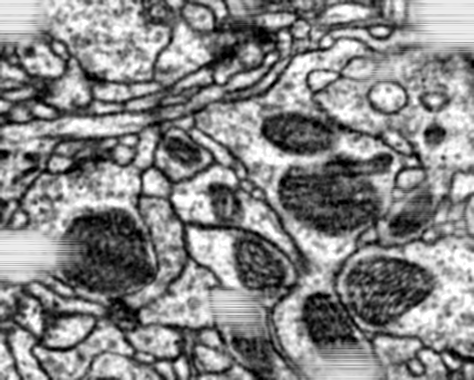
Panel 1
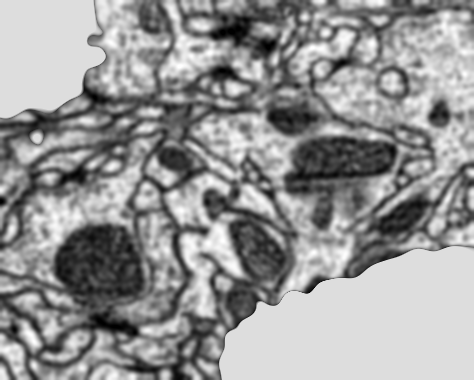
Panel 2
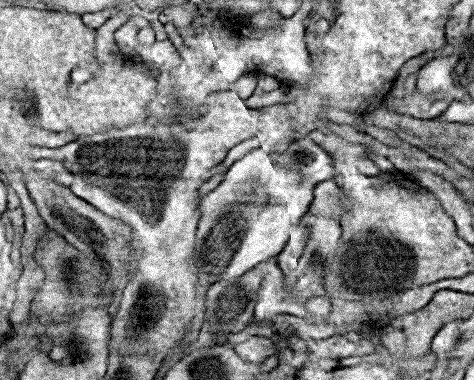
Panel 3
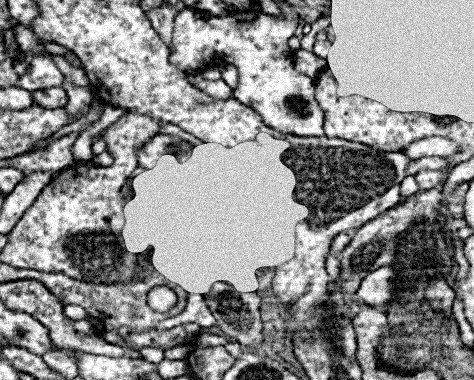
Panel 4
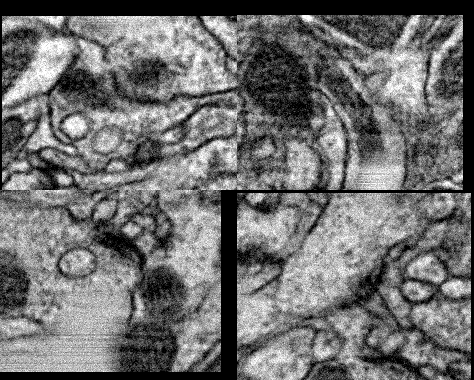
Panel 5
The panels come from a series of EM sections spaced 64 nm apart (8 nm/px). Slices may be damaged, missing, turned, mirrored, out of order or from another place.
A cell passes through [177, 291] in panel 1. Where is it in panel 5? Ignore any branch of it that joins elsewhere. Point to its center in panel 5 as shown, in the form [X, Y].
[42, 139]

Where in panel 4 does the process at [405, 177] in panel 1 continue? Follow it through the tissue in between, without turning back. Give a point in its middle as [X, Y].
[427, 180]

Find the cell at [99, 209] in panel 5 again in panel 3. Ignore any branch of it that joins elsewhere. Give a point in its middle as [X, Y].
[105, 49]

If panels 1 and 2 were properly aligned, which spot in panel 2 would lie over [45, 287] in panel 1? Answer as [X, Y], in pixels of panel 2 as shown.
[42, 298]

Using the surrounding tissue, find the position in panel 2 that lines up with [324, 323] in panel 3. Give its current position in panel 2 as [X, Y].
[151, 324]

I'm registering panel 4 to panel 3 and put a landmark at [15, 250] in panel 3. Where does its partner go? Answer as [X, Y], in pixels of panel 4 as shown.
[453, 260]

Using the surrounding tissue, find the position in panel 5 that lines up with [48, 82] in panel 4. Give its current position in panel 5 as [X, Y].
[421, 274]

